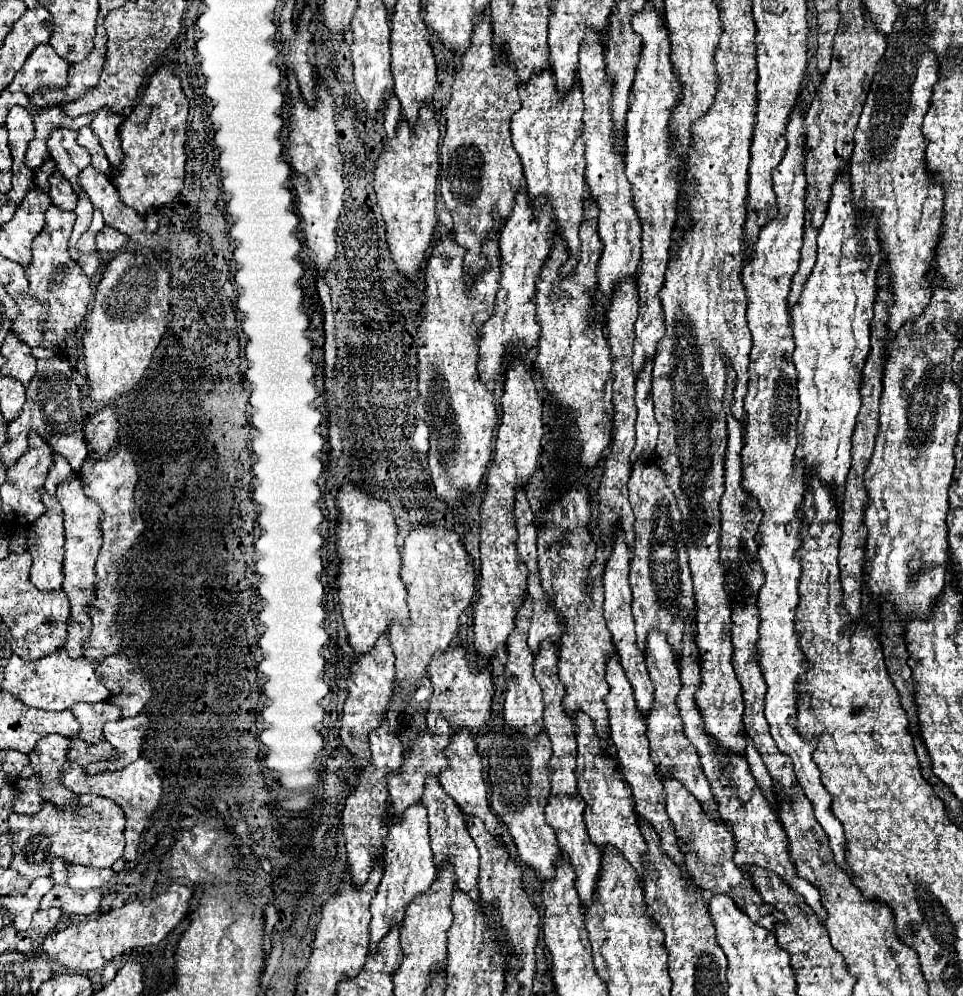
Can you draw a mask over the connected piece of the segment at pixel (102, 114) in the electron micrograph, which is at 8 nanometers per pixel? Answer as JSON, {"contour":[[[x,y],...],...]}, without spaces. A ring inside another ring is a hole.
{"contour":[[[101,108],[91,124],[95,136],[99,138],[109,162],[111,162],[111,168],[119,166],[121,164],[121,158],[123,158],[123,152],[121,152],[121,140],[119,140],[119,134],[117,134],[117,128],[121,126],[123,122],[123,116],[121,114],[115,114],[111,112],[109,108]]]}

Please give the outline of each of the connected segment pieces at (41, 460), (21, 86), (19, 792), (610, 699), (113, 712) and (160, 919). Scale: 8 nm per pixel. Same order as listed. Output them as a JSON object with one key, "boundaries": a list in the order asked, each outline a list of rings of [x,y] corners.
{"boundaries":[[[[37,432],[29,434],[29,446],[31,446],[31,450],[27,450],[13,466],[7,468],[7,480],[1,486],[3,512],[11,522],[17,522],[21,526],[33,524],[41,516],[41,510],[45,510],[45,506],[41,502],[41,488],[43,488],[45,476],[53,464],[53,452],[51,452],[49,444]]],[[[41,44],[31,52],[23,68],[17,72],[15,80],[9,84],[9,90],[33,94],[41,88],[63,88],[67,86],[67,70],[69,64],[57,56],[49,44]]],[[[31,776],[31,778],[23,778],[15,784],[15,794],[13,794],[13,812],[17,814],[35,814],[37,810],[41,810],[41,804],[45,800],[39,794],[39,778]]],[[[617,654],[609,656],[605,678],[607,678],[609,688],[611,688],[607,698],[605,698],[605,704],[607,704],[607,710],[609,710],[609,734],[611,734],[611,740],[617,746],[617,764],[619,764],[623,776],[625,776],[625,782],[631,786],[631,792],[633,792],[635,812],[649,820],[649,824],[659,834],[659,840],[661,840],[661,846],[663,846],[665,854],[669,858],[673,858],[673,862],[681,870],[685,870],[683,854],[677,850],[677,838],[675,838],[675,832],[673,832],[673,824],[671,824],[671,820],[667,816],[667,810],[665,810],[665,790],[663,790],[661,780],[657,778],[653,760],[649,758],[649,742],[647,742],[647,736],[645,736],[647,720],[637,710],[633,688],[631,688],[629,680],[625,678],[625,670],[621,670],[621,662],[619,662]]],[[[109,702],[99,704],[77,704],[73,710],[73,716],[81,724],[81,734],[87,744],[97,744],[103,740],[103,724],[111,720],[121,718],[121,710]]],[[[173,884],[161,896],[155,896],[151,900],[133,900],[119,910],[101,914],[99,918],[87,918],[79,924],[71,924],[69,928],[53,936],[47,936],[43,942],[43,952],[51,960],[55,960],[65,972],[87,974],[89,970],[101,970],[119,954],[159,944],[183,920],[185,912],[189,910],[189,898],[191,890],[187,886]]]]}

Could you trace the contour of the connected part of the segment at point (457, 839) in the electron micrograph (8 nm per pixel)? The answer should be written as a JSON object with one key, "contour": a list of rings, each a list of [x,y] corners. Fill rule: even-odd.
{"contour":[[[427,776],[421,802],[429,810],[429,834],[431,834],[431,850],[435,854],[435,866],[441,868],[443,860],[451,860],[453,868],[455,868],[455,876],[457,876],[457,886],[469,898],[477,900],[479,898],[479,888],[477,888],[477,882],[479,882],[479,850],[467,832],[465,814],[461,814],[461,810],[457,810],[457,804],[453,802],[453,798],[449,798],[449,794],[445,794],[445,790],[441,790],[437,776]]]}

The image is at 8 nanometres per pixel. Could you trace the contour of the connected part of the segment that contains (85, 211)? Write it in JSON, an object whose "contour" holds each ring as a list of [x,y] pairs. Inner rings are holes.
{"contour":[[[79,196],[77,206],[75,206],[75,214],[77,214],[77,222],[75,222],[75,228],[73,228],[73,234],[71,234],[71,240],[69,240],[69,254],[71,254],[73,260],[79,258],[79,252],[75,250],[75,244],[81,238],[81,234],[89,228],[91,216],[93,216],[93,206],[91,206],[87,196]]]}

